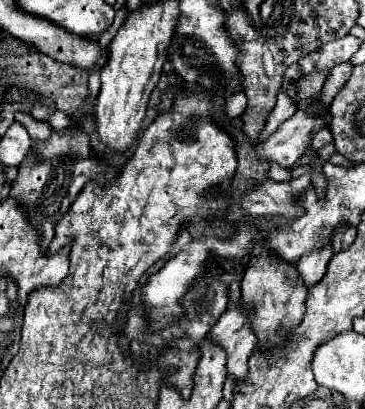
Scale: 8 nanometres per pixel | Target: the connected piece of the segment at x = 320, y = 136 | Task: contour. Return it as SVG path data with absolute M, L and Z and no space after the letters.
M323 127L321 131L315 131L315 135L311 137L311 147L315 149L315 151L319 151L323 145L327 145L327 143L331 143L333 139L331 139L331 131L327 129L327 127Z

